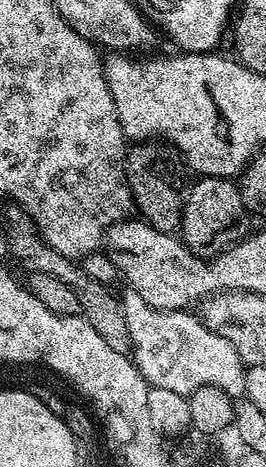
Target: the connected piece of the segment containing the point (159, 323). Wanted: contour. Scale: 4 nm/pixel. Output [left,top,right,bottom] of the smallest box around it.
[122,291,246,399]

